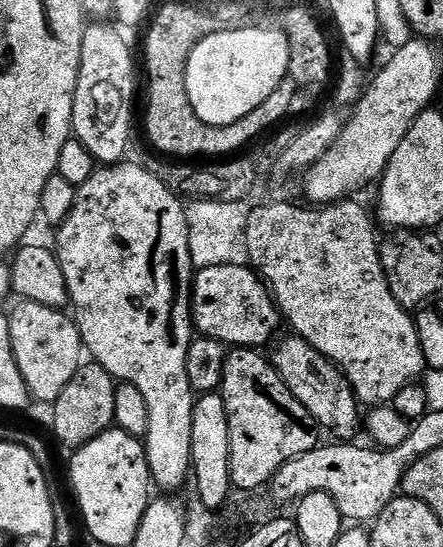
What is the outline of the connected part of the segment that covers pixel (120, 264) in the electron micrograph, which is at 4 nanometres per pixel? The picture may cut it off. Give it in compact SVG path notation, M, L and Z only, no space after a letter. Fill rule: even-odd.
M116 162L106 166L96 167L95 171L85 178L75 189L75 201L69 210L69 214L54 229L55 244L53 251L61 262L61 274L65 274L65 286L70 311L73 313L75 324L79 327L79 336L83 340L84 349L91 352L90 359L94 363L105 366L109 374L116 381L137 386L145 398L145 407L149 409L149 426L147 433L141 438L143 449L147 455L147 465L151 471L151 483L159 490L171 490L167 488L179 488L183 479L188 479L191 471L191 451L189 450L189 418L193 418L193 406L195 396L189 386L189 378L185 374L185 354L189 350L189 342L193 338L193 325L191 323L191 282L193 279L193 265L190 258L189 234L186 226L186 207L184 201L171 189L165 186L142 163L127 164L128 162Z

